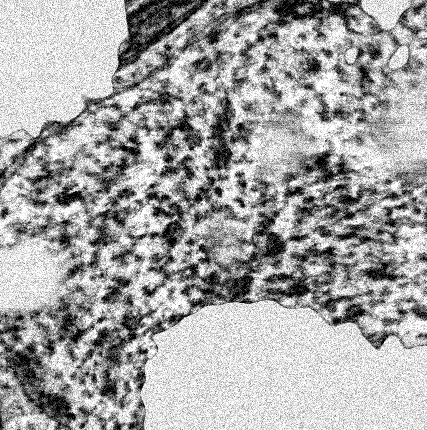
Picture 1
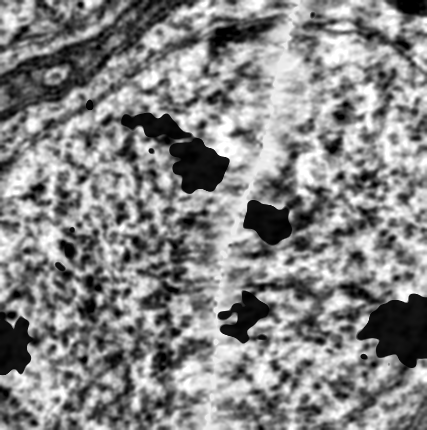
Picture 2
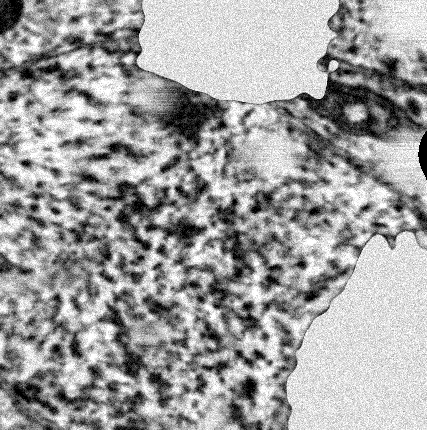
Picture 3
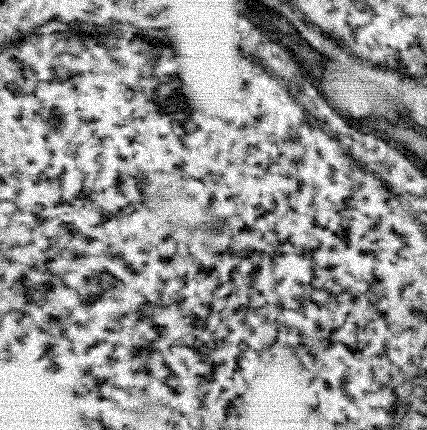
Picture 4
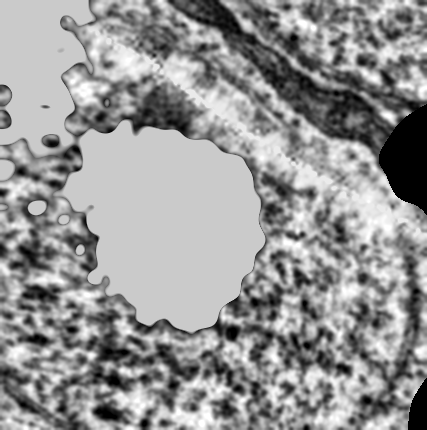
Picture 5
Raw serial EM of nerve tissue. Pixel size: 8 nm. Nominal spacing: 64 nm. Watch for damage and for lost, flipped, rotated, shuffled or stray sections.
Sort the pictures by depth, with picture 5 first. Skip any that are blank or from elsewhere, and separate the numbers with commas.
5, 3, 4, 2, 1

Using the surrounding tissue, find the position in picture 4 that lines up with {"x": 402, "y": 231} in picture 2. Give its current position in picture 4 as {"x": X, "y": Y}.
{"x": 6, "y": 226}

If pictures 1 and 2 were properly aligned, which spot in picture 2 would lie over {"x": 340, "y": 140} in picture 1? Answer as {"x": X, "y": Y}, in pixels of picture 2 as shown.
{"x": 293, "y": 155}

